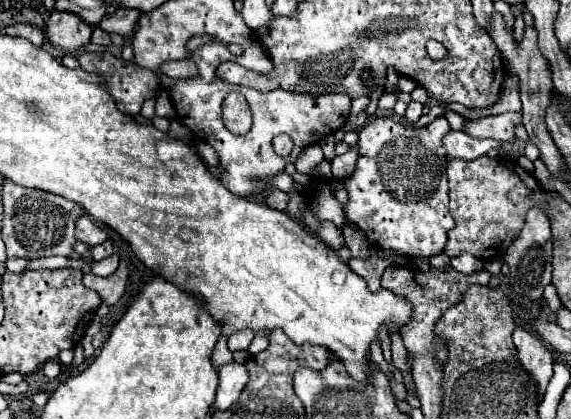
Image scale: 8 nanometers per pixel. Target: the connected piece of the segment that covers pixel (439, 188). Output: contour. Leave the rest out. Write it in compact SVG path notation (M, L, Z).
M439 116L425 128L405 130L399 122L391 118L375 118L365 124L359 132L359 160L355 172L343 182L349 198L343 206L345 218L365 232L375 250L387 250L411 258L429 258L441 254L447 244L447 232L453 228L453 218L449 214L449 182L447 182L447 156L437 154L443 150L443 136L451 132L447 118Z

